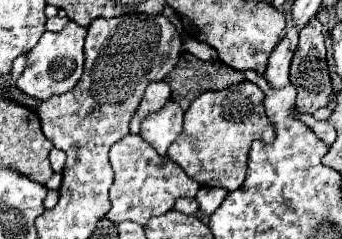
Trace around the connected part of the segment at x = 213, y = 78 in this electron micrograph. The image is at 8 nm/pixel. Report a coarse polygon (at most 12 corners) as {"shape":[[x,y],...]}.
{"shape":[[181,53],[165,77],[173,101],[185,111],[205,91],[243,83],[245,75],[223,63]]}

